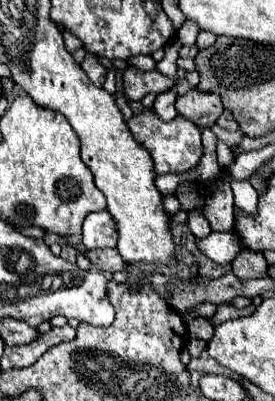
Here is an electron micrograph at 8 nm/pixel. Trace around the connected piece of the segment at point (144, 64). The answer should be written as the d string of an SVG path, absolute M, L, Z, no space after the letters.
M137 55L137 57L131 57L127 63L129 63L129 65L135 65L135 67L141 69L141 71L151 71L151 69L155 69L155 61L153 61L151 55Z

